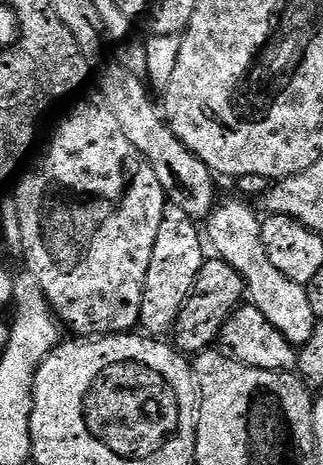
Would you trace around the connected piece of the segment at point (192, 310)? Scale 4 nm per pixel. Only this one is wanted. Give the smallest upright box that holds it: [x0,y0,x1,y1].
[170,258,246,354]

